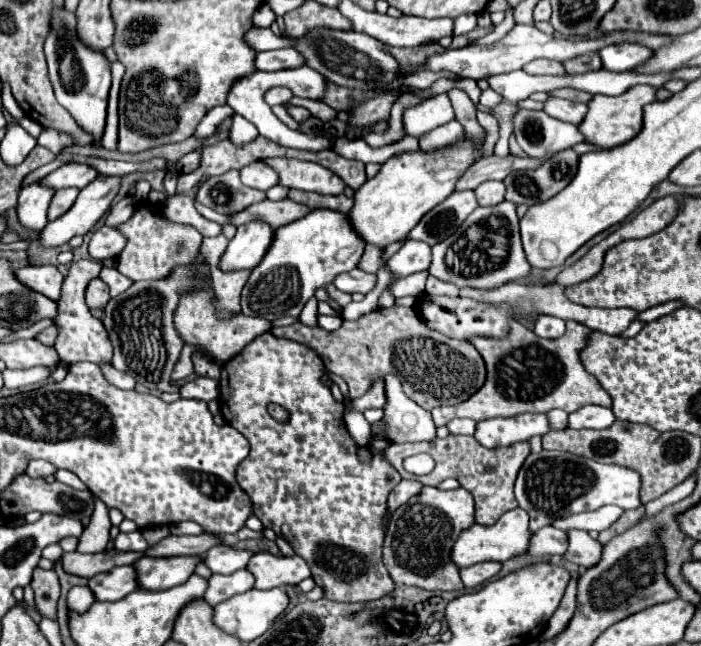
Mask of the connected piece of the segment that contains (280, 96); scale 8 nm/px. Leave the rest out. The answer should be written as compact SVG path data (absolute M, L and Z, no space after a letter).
M269 88L265 92L265 100L269 106L277 106L277 104L285 104L293 98L293 94L289 92L289 88Z

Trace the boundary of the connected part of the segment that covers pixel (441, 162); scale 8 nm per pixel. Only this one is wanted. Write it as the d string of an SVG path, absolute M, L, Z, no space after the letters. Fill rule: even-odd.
M463 138L457 148L445 148L445 152L403 152L401 156L389 158L379 174L367 180L353 196L355 204L347 212L347 218L355 232L363 238L363 242L373 244L377 248L385 248L393 242L407 240L409 232L417 226L417 222L439 202L443 202L455 188L457 178L471 166L469 152L465 148L473 148L481 158L481 144L473 144Z

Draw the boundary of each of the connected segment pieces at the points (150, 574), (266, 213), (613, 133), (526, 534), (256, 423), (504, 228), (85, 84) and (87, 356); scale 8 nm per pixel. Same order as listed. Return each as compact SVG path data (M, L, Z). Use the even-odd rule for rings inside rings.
M143 556L133 564L133 568L137 572L139 588L159 592L187 582L187 578L195 572L195 564L199 560L201 560L199 556L175 556L175 558Z
M285 198L285 200L279 200L279 202L263 200L261 204L253 204L253 206L245 208L245 212L239 212L237 216L229 216L229 218L235 226L247 224L251 220L261 220L261 222L269 224L271 228L279 228L279 226L291 224L291 222L307 216L309 212L313 212L313 208Z
M637 86L621 96L595 96L589 102L589 112L579 124L579 132L583 132L585 142L599 148L615 148L635 138L641 130L641 112L643 106L655 100L655 90L649 86Z
M513 508L509 512L505 512L497 524L493 526L481 526L481 524L473 524L471 528L463 530L461 536L457 538L453 550L451 550L451 562L461 570L461 568L467 568L467 566L473 566L473 564L479 564L479 562L487 562L487 560L493 560L493 562L505 562L517 554L523 554L527 552L527 544L529 544L529 538L531 538L531 532L529 532L529 518L527 518L527 512L523 508Z
M265 332L223 364L219 406L225 422L239 430L251 444L249 456L237 466L237 482L251 496L253 512L263 526L285 538L295 554L305 558L325 598L339 602L377 600L393 590L393 580L381 562L383 516L387 512L387 496L401 482L401 476L391 464L381 460L379 452L373 452L369 464L359 462L357 444L343 422L343 404L335 402L331 390L323 384L325 372L325 362L313 348ZM269 402L289 410L291 418L287 424L269 416Z
M501 202L489 208L477 208L461 228L441 244L433 246L433 262L429 274L457 284L459 288L495 288L505 282L529 276L529 262L525 258L519 238L519 218L511 202Z
M67 10L53 12L53 28L45 40L45 54L49 64L49 78L53 80L59 104L67 108L67 112L85 132L93 136L93 146L101 146L107 116L107 94L111 86L111 64L105 60L103 52L93 52L77 40L75 16Z
M79 260L79 262L73 262L65 282L63 282L63 288L61 288L61 298L57 300L57 316L55 316L55 326L59 330L57 334L57 340L55 340L55 348L59 352L59 358L61 362L65 364L75 364L75 362L109 362L111 360L111 354L113 354L113 348L109 344L109 336L101 324L99 318L91 316L89 308L85 302L85 290L89 282L98 277L103 268L101 262L97 260Z

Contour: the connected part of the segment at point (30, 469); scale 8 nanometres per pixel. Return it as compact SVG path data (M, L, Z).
M31 460L27 464L27 470L25 474L31 476L31 478L47 478L47 476L53 476L53 474L41 474L41 472L55 472L55 466L45 462L45 460Z

